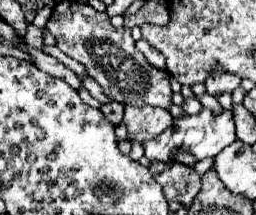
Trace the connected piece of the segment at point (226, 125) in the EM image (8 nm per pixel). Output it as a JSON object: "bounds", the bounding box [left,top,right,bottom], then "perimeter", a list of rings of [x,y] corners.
{"bounds":[144,107,236,161],"perimeter":[[[202,107],[200,113],[196,115],[184,115],[174,119],[172,127],[168,127],[166,131],[162,131],[158,137],[144,141],[144,155],[150,161],[170,161],[170,151],[176,147],[188,147],[188,151],[192,151],[192,155],[196,155],[196,159],[204,159],[204,157],[216,157],[224,147],[228,147],[230,143],[236,141],[234,135],[234,121],[232,121],[232,111],[224,109],[222,113],[212,113],[210,109]]]}

